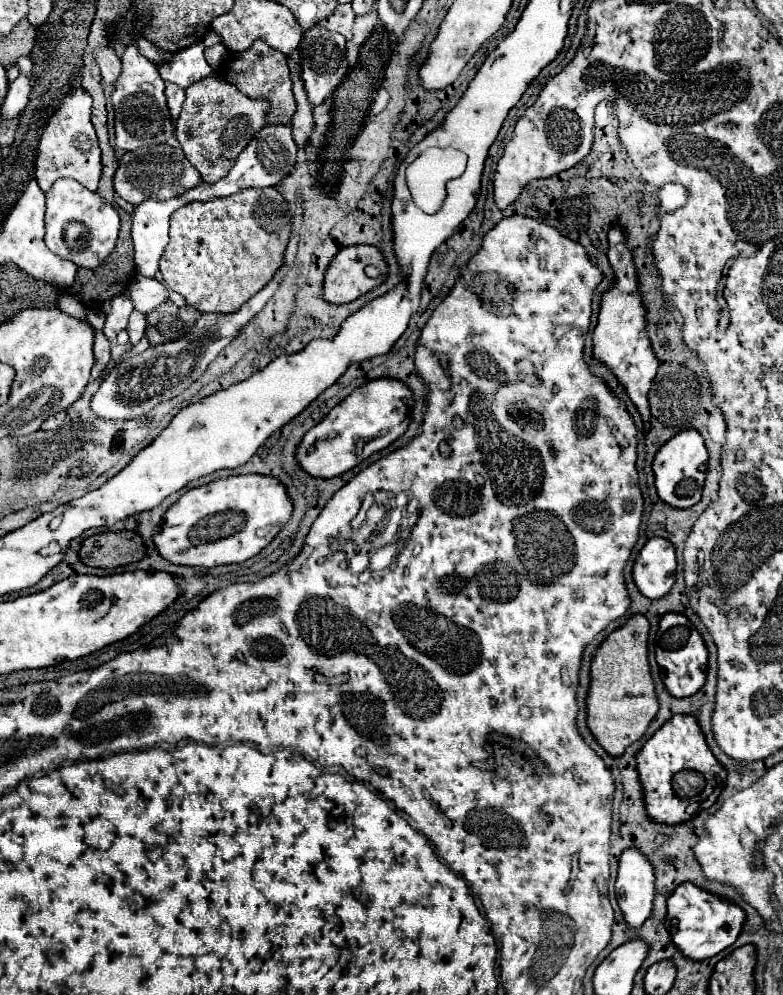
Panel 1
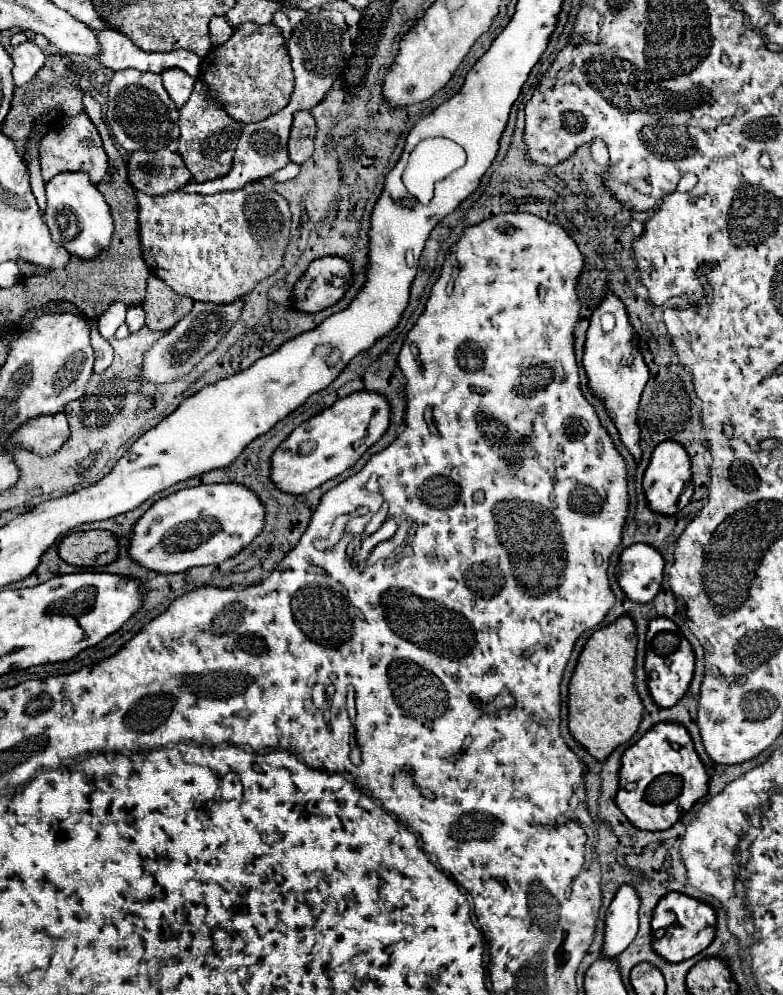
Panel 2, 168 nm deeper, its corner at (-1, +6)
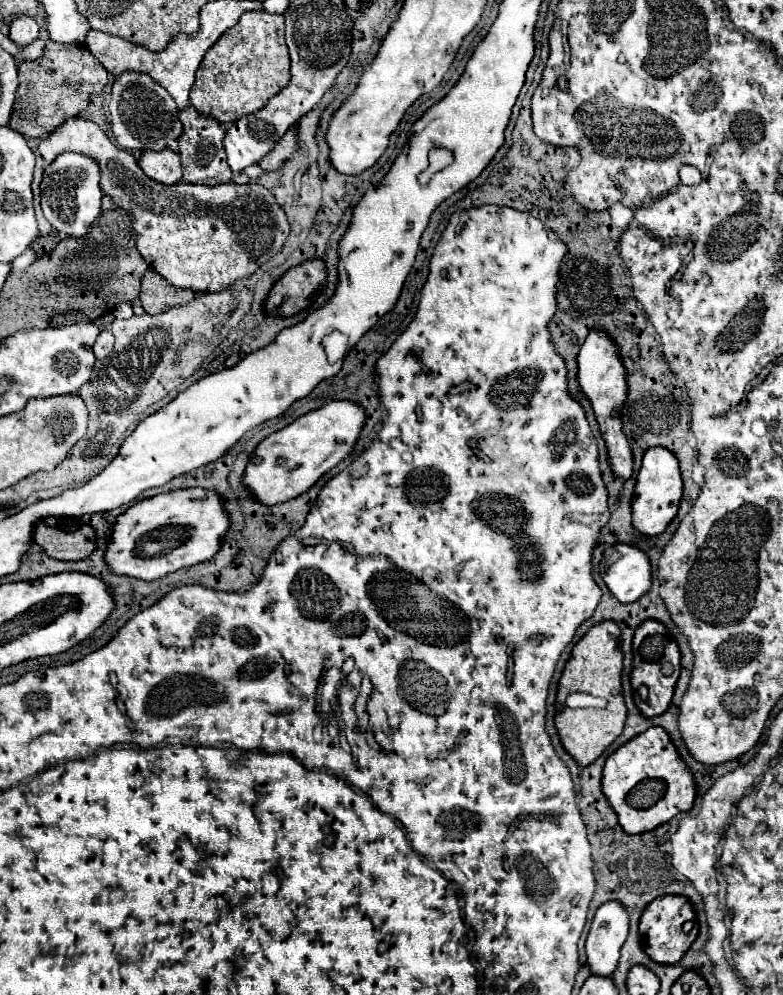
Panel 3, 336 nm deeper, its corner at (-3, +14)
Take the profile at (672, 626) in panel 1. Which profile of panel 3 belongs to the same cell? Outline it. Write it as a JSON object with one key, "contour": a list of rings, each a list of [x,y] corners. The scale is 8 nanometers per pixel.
{"contour":[[[646,620],[634,632],[632,656],[634,656],[634,660],[632,660],[630,684],[632,684],[632,690],[634,690],[636,698],[638,698],[636,706],[638,706],[638,710],[642,710],[642,714],[646,714],[646,718],[654,718],[654,716],[662,714],[670,706],[670,700],[672,700],[672,694],[674,694],[674,684],[676,684],[678,676],[680,676],[680,652],[678,652],[678,646],[670,638],[664,624],[656,622],[656,620]]]}

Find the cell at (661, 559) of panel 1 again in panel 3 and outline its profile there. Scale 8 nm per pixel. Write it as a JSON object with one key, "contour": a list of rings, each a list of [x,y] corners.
{"contour":[[[614,544],[604,550],[600,578],[618,602],[636,602],[652,586],[650,560],[636,546]]]}

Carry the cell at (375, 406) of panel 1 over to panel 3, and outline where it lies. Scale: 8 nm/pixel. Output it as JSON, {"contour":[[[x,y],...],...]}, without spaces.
{"contour":[[[338,400],[296,418],[286,428],[264,438],[254,448],[242,476],[250,496],[264,506],[276,506],[304,494],[322,474],[332,470],[352,452],[358,434],[362,432],[364,420],[366,414],[362,406]]]}

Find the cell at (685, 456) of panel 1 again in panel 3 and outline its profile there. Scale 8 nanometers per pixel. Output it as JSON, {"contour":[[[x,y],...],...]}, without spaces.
{"contour":[[[660,446],[646,450],[632,496],[632,526],[644,536],[662,534],[670,524],[670,520],[674,520],[680,498],[682,498],[682,478],[676,456]]]}

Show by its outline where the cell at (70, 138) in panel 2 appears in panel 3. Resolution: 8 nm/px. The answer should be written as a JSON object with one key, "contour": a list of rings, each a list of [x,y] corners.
{"contour":[[[72,118],[40,140],[40,156],[50,164],[62,152],[80,152],[100,164],[102,192],[126,210],[136,230],[142,258],[168,282],[194,292],[218,292],[238,278],[248,278],[284,246],[290,224],[274,196],[258,184],[186,184],[172,186],[150,180],[134,156],[116,148],[92,122]]]}

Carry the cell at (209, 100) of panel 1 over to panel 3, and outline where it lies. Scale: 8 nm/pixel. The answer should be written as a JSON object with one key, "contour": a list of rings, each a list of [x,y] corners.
{"contour":[[[188,106],[186,110],[182,110],[180,120],[184,124],[184,134],[178,138],[180,144],[180,160],[182,160],[182,170],[184,176],[182,180],[188,184],[206,184],[206,186],[216,186],[216,184],[224,184],[232,180],[232,170],[226,162],[226,152],[222,146],[222,138],[224,138],[224,128],[220,126],[218,120],[208,118],[198,114],[192,106]]]}

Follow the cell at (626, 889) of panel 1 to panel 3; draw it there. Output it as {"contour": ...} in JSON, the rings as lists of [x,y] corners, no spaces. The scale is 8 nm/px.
{"contour":[[[620,902],[602,904],[596,910],[586,940],[586,958],[590,972],[594,976],[612,976],[626,936],[628,936],[626,908]]]}

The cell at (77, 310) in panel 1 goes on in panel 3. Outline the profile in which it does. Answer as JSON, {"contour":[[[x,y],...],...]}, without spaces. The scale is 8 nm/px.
{"contour":[[[102,330],[102,332],[98,334],[96,344],[94,344],[94,354],[96,354],[96,358],[98,358],[98,360],[106,358],[106,356],[112,352],[112,346],[114,346],[114,336],[112,336],[112,332],[110,332],[110,330]]]}

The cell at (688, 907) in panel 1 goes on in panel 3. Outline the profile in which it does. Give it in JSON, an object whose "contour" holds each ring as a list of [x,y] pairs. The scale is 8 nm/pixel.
{"contour":[[[660,896],[654,902],[650,902],[646,906],[646,910],[642,912],[640,926],[638,926],[642,944],[644,944],[644,952],[650,956],[650,960],[654,960],[658,964],[676,964],[698,936],[698,930],[688,932],[688,934],[682,932],[682,924],[688,920],[694,920],[694,918],[696,918],[694,908],[684,896]]]}

